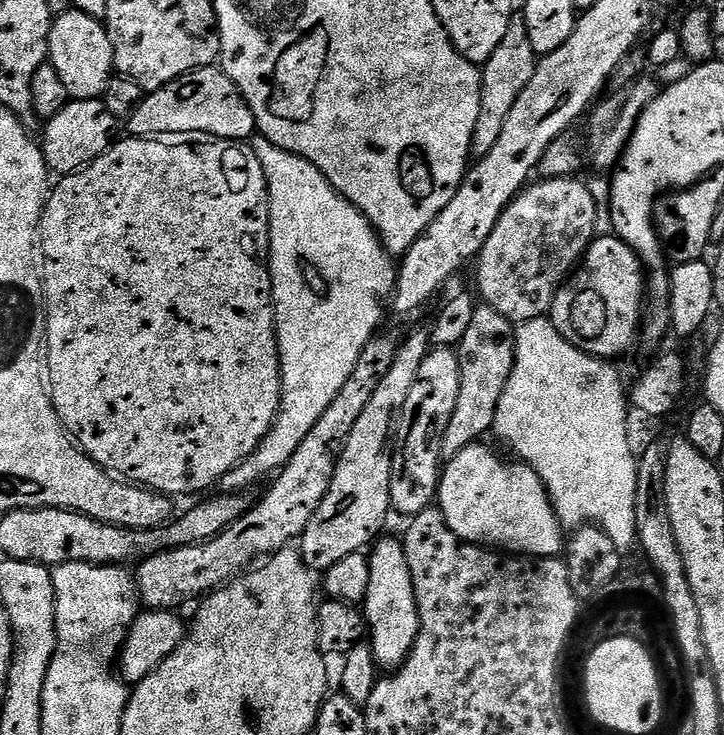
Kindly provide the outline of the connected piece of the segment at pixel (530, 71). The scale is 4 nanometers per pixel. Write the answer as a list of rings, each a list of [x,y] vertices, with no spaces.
[[[513,15],[506,35],[498,42],[498,50],[490,54],[490,58],[482,65],[482,87],[480,89],[480,113],[478,126],[474,126],[472,139],[472,156],[479,158],[490,154],[494,142],[502,135],[502,126],[506,126],[506,118],[510,118],[510,109],[518,102],[518,94],[530,86],[530,78],[534,78],[534,70],[538,57],[534,46],[530,46],[530,34],[526,34],[523,15]]]

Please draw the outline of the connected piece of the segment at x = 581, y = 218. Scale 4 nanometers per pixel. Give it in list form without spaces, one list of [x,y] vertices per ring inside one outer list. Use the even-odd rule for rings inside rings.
[[[540,178],[537,181],[537,184],[529,183],[498,218],[498,226],[494,226],[490,238],[486,238],[486,246],[480,251],[474,264],[476,284],[480,287],[479,299],[498,310],[498,314],[502,314],[516,326],[527,320],[539,320],[551,313],[556,293],[583,260],[584,252],[592,245],[598,232],[596,200],[580,178]]]

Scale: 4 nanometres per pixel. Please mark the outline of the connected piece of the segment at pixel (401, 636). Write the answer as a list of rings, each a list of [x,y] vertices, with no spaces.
[[[377,539],[367,553],[370,562],[370,590],[366,590],[362,611],[370,629],[370,647],[377,665],[381,669],[388,668],[384,670],[395,670],[412,653],[420,633],[420,615],[403,543],[399,539],[384,539]]]

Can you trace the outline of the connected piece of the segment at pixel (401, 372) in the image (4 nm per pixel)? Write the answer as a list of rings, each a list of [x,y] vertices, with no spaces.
[[[427,327],[410,333],[405,340],[401,339],[390,370],[386,372],[385,377],[381,378],[380,383],[375,387],[374,394],[371,395],[370,402],[363,407],[358,422],[354,423],[354,428],[341,451],[329,490],[298,540],[298,551],[304,559],[304,565],[311,568],[313,573],[323,574],[330,566],[334,566],[334,562],[342,562],[342,558],[355,552],[364,552],[383,533],[380,531],[383,530],[384,523],[388,520],[388,512],[393,511],[390,498],[390,478],[392,477],[392,450],[396,439],[396,425],[406,406],[406,398],[410,398],[414,378],[418,378],[418,370],[422,370],[422,362],[426,362],[433,347],[432,334]]]

